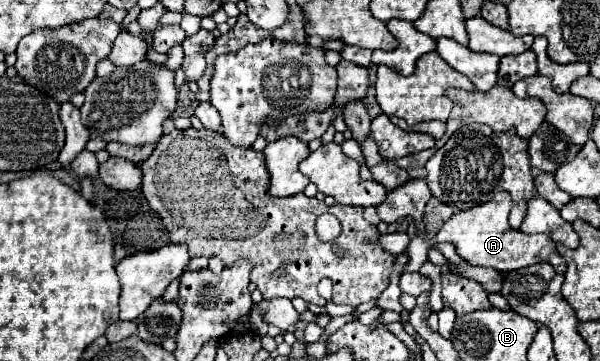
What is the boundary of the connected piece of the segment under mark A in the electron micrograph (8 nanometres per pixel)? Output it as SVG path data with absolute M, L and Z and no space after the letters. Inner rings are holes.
M503 191L503 193L497 193L495 199L489 203L481 203L469 211L453 213L451 219L445 221L445 225L439 229L439 233L431 241L420 239L421 235L417 231L416 237L410 242L407 249L410 261L400 275L405 272L418 272L422 264L427 261L429 247L441 243L441 241L453 243L459 257L465 259L467 263L481 265L481 267L493 267L501 273L529 267L529 265L543 263L543 261L551 263L557 273L565 273L565 263L563 263L561 255L557 253L553 239L549 239L549 235L545 235L545 233L525 235L517 229L511 229L507 223L509 209L511 209L511 197L507 191Z

